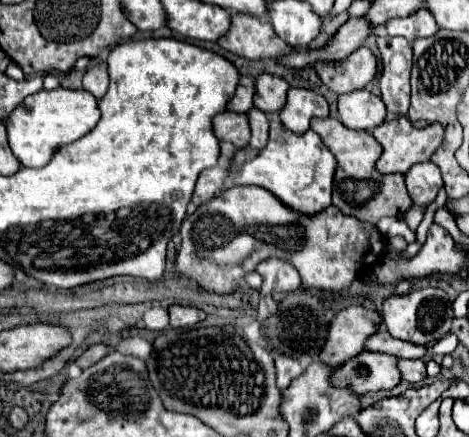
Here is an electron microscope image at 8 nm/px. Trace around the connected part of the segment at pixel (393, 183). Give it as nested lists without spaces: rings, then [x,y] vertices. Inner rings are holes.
[[[313,118],[311,130],[315,130],[323,144],[337,160],[337,170],[333,178],[333,206],[337,206],[345,216],[353,216],[361,222],[377,224],[383,216],[403,216],[413,204],[403,174],[379,174],[375,162],[381,156],[381,146],[371,132],[351,130],[333,118]]]

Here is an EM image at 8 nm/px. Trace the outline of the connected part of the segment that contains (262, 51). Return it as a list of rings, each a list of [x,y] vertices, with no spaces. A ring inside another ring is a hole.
[[[233,14],[227,34],[221,36],[217,44],[249,60],[279,58],[281,54],[293,52],[293,48],[273,32],[267,20],[253,18],[251,14]]]

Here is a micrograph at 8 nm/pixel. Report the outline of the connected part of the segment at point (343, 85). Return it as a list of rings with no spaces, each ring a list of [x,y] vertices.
[[[355,50],[339,62],[317,62],[321,82],[335,94],[349,94],[365,88],[377,74],[377,60],[371,50]]]

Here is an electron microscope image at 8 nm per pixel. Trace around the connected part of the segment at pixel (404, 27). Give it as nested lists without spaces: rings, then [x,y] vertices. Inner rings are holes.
[[[419,8],[415,14],[409,14],[405,18],[389,20],[385,24],[385,28],[387,28],[389,36],[403,36],[409,42],[413,42],[417,38],[435,34],[437,32],[437,22],[427,8]]]

